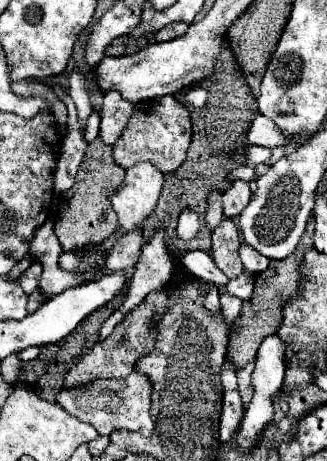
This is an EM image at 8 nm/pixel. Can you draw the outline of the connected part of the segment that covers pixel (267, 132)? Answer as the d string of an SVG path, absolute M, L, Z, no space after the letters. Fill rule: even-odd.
M257 114L251 124L251 130L247 134L247 142L259 144L265 148L279 148L279 146L287 146L287 144L297 144L299 140L291 140L291 136L283 136L283 132L279 132L275 128L275 124L271 124L271 120Z

